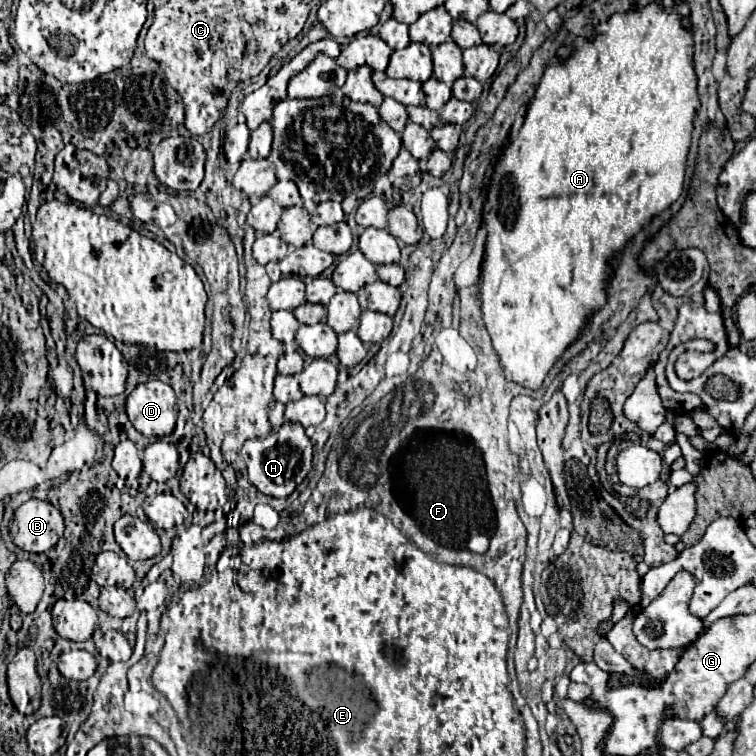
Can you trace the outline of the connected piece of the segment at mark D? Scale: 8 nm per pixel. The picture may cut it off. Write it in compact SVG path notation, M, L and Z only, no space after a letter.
M160 380L138 384L126 398L126 414L140 434L148 438L168 436L178 416L176 394L170 384Z

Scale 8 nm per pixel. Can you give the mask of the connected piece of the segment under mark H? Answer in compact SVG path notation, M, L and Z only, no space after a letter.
M284 422L282 428L274 436L276 436L276 444L272 448L270 448L270 438L246 440L244 452L248 454L248 462L245 462L240 452L240 457L230 463L233 468L248 466L248 478L262 494L268 494L274 498L286 498L296 490L296 486L306 478L306 474L312 468L312 444L308 436L304 434L302 424L298 422Z

